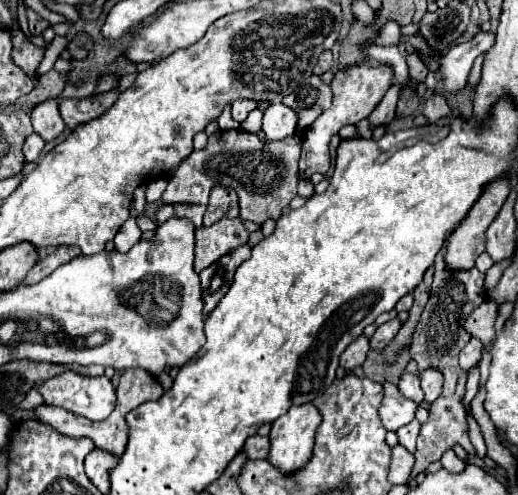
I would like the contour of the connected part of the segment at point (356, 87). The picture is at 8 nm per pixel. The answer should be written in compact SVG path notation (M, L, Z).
M361 62L353 68L345 68L345 70L337 70L335 78L331 82L333 88L333 106L329 110L325 110L305 132L305 140L303 140L303 152L301 152L301 160L299 160L299 178L301 180L309 180L311 174L321 172L325 174L331 166L331 156L329 156L329 140L347 124L357 124L359 120L367 118L375 106L381 102L383 94L387 92L387 88L391 86L393 80L393 70L387 66L379 66L379 68L371 68L367 62Z

